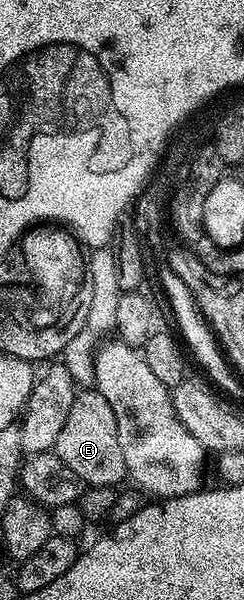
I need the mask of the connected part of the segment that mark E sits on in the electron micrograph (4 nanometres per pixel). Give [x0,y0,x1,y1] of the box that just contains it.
[55,389,127,487]

